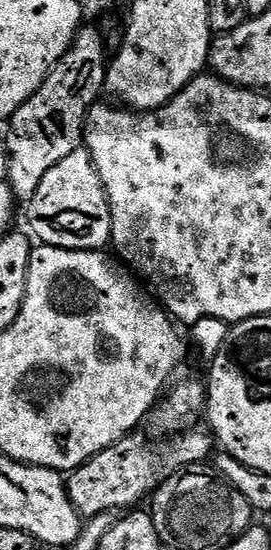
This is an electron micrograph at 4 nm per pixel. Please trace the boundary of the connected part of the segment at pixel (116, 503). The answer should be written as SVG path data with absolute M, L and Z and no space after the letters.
M136 431L122 437L116 445L101 451L97 456L90 457L85 464L74 470L66 478L67 494L71 496L71 502L75 504L80 516L85 519L108 511L123 511L128 507L138 506L135 504L143 496L146 498L160 484L159 472L162 469L159 453L151 446L150 439L143 431Z

